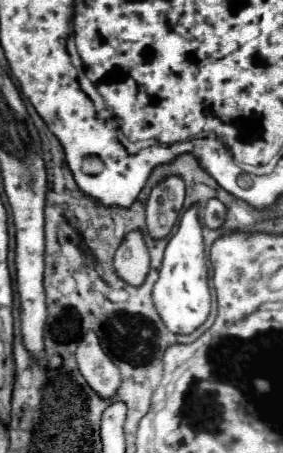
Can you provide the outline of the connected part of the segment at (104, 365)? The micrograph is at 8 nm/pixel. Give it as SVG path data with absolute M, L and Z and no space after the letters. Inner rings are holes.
M87 331L83 341L79 343L77 363L91 389L95 389L103 399L109 399L117 393L121 385L119 369L109 359L109 355L101 349L99 337L93 331Z

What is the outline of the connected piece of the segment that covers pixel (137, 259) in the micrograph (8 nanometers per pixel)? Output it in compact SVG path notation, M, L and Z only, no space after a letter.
M129 231L115 253L115 271L129 285L141 285L149 273L149 251L141 231Z

